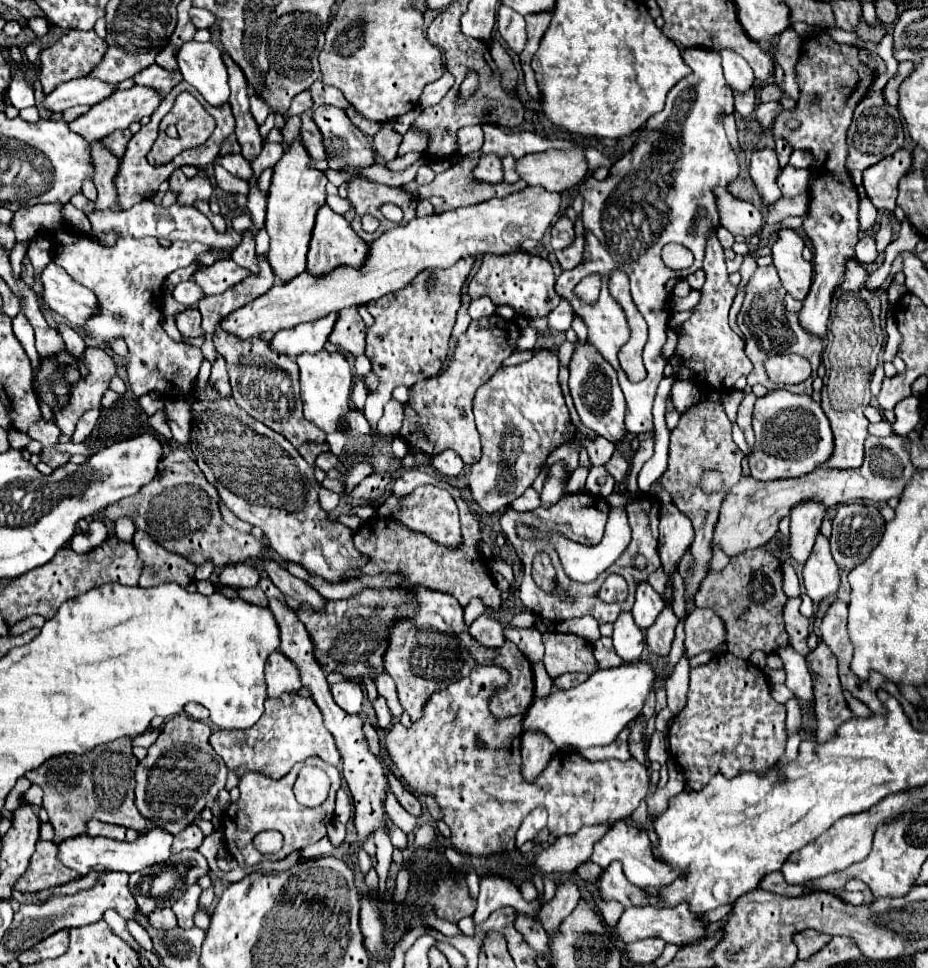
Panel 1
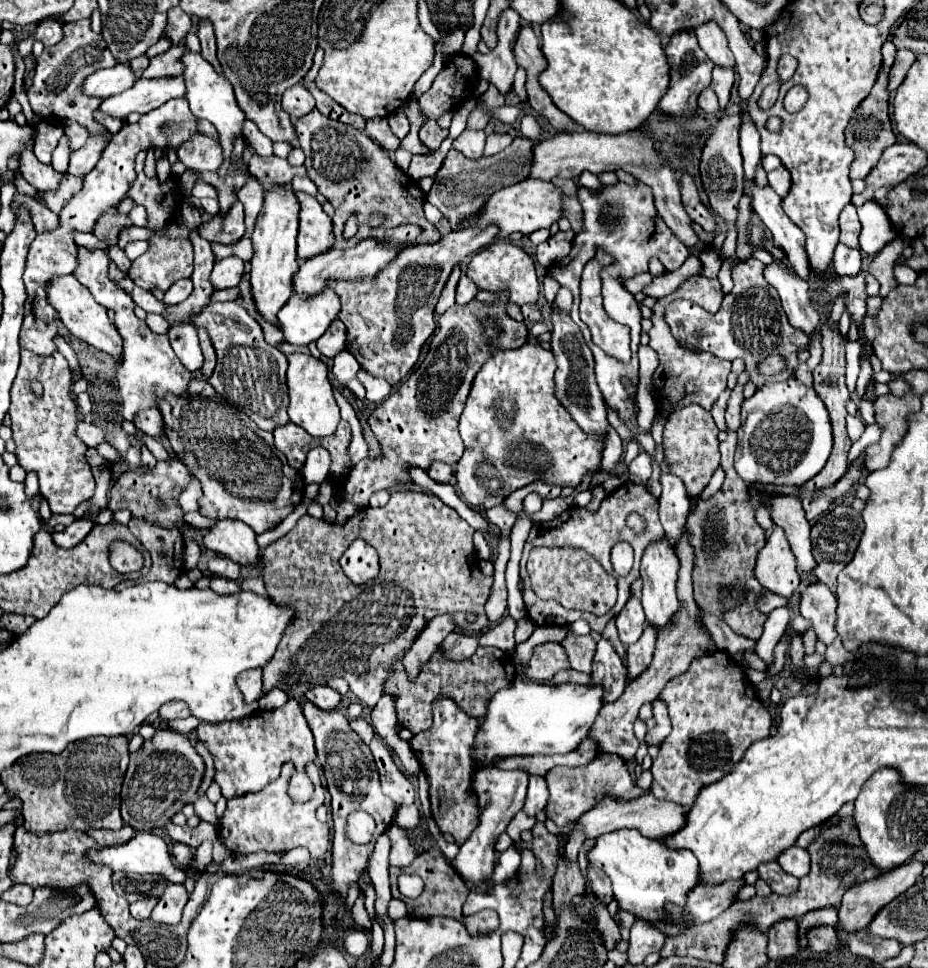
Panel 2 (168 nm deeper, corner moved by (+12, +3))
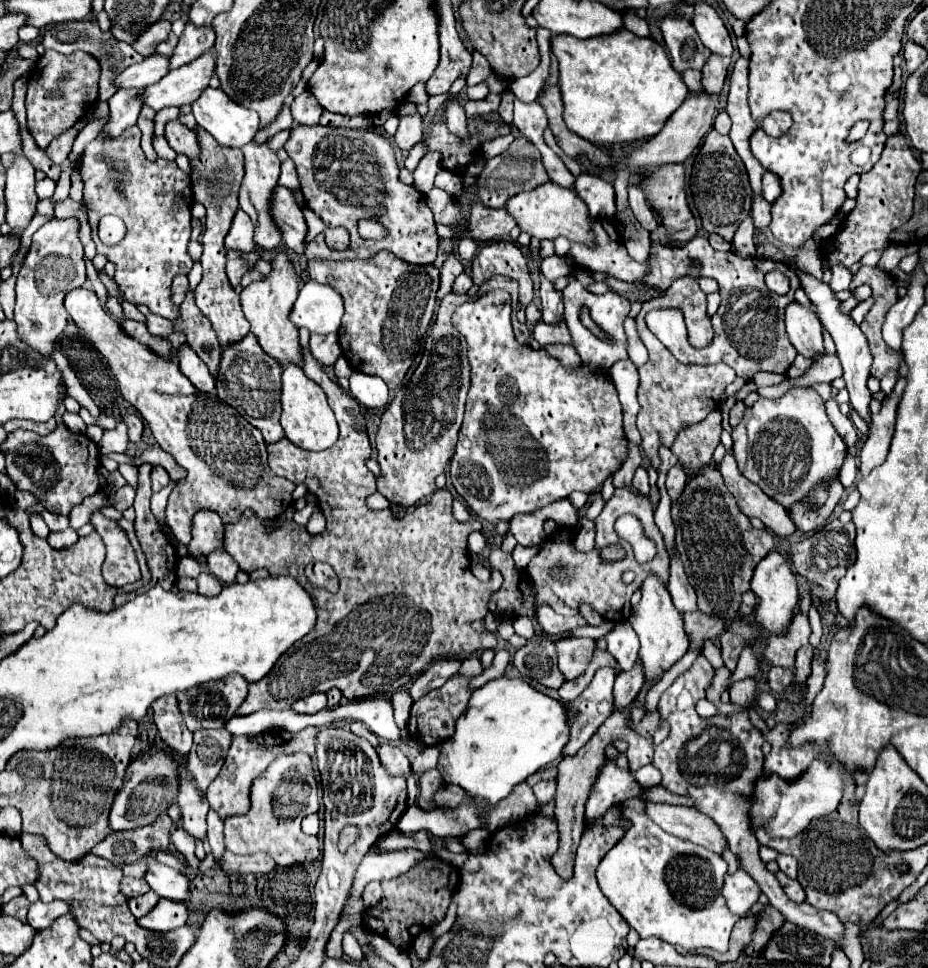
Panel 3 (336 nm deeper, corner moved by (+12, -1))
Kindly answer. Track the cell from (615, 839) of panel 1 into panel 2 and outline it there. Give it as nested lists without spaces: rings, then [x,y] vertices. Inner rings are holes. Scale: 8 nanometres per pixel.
[[[619,829],[619,831],[605,833],[605,835],[597,837],[595,845],[587,851],[587,859],[589,859],[591,865],[603,869],[609,875],[609,879],[613,883],[615,899],[619,901],[619,907],[633,913],[635,917],[641,917],[641,919],[647,919],[647,921],[667,919],[665,913],[663,913],[665,903],[673,901],[673,903],[683,907],[687,891],[691,891],[697,885],[697,859],[691,851],[667,849],[659,839],[643,837],[639,831],[633,831],[633,829]]]

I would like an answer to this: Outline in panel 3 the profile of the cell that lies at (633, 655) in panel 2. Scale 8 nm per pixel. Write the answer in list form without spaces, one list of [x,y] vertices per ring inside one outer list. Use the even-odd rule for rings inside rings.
[[[641,663],[633,671],[621,671],[615,677],[615,687],[613,687],[613,699],[615,699],[615,709],[625,711],[639,695],[643,687],[641,679]]]

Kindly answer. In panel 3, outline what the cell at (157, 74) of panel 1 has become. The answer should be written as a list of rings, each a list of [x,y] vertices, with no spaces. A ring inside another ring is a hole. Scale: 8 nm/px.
[[[187,23],[185,31],[179,37],[179,43],[171,55],[171,69],[177,69],[181,65],[191,63],[203,51],[211,49],[213,43],[215,43],[213,27],[195,27],[193,23]]]

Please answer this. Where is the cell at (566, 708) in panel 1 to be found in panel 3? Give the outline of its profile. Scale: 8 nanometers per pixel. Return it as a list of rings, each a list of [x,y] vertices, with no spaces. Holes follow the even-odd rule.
[[[499,677],[499,679],[487,681],[483,687],[475,689],[471,693],[469,707],[457,719],[453,737],[441,743],[441,755],[439,755],[439,763],[437,763],[437,769],[443,775],[443,781],[451,783],[451,785],[459,785],[465,791],[465,799],[453,809],[425,811],[416,804],[408,806],[409,808],[399,819],[397,827],[404,834],[415,833],[423,829],[439,839],[447,839],[447,837],[461,839],[473,829],[485,829],[483,817],[485,817],[487,809],[497,805],[501,799],[505,799],[513,791],[515,785],[523,783],[535,771],[541,771],[547,765],[561,761],[561,757],[563,757],[561,751],[567,741],[569,741],[569,725],[567,725],[565,707],[559,701],[535,691],[523,679]]]

